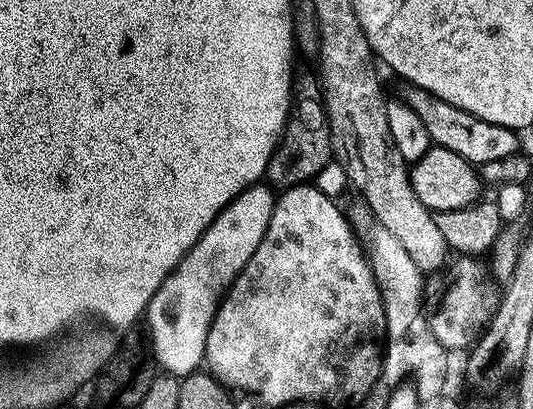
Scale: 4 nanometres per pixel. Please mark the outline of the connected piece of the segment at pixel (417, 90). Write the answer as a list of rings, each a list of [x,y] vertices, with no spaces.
[[[385,65],[378,70],[377,80],[379,89],[389,101],[396,108],[401,107],[399,109],[404,114],[418,119],[438,148],[463,153],[477,160],[479,164],[502,158],[514,150],[514,136],[510,132],[483,121],[483,117],[475,117],[475,113],[467,109],[459,109],[459,105],[451,105],[451,101],[443,101],[443,97],[439,97],[429,87],[412,79],[406,71],[400,71],[392,65]]]

